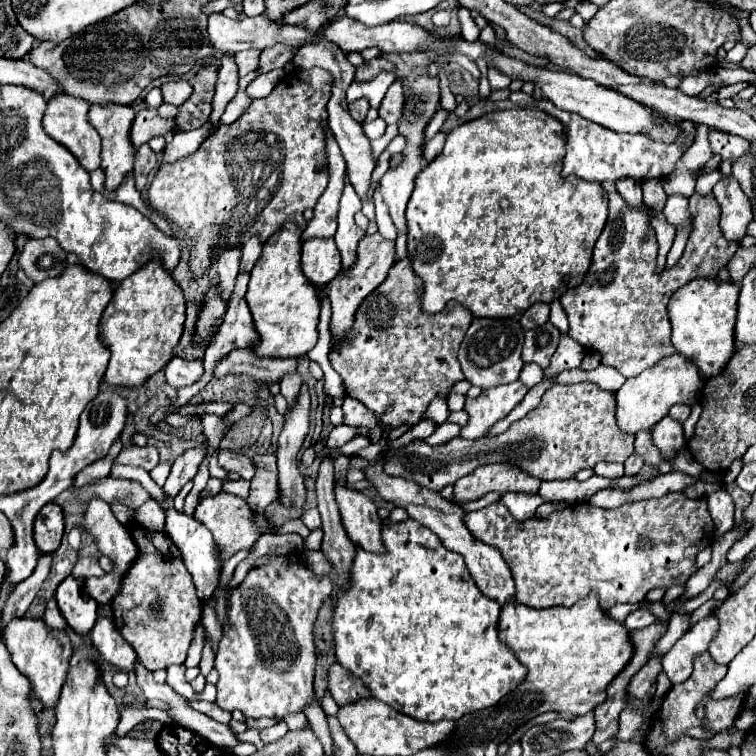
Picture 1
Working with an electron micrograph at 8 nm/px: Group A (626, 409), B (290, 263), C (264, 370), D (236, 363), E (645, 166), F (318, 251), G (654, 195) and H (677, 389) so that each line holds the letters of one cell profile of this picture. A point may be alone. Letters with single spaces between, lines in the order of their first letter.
A H
B
C D
E
F
G

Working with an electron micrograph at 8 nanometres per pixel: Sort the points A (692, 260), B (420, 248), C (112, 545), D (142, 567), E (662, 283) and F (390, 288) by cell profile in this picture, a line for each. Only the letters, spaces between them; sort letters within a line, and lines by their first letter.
A E
B
C
D
F

